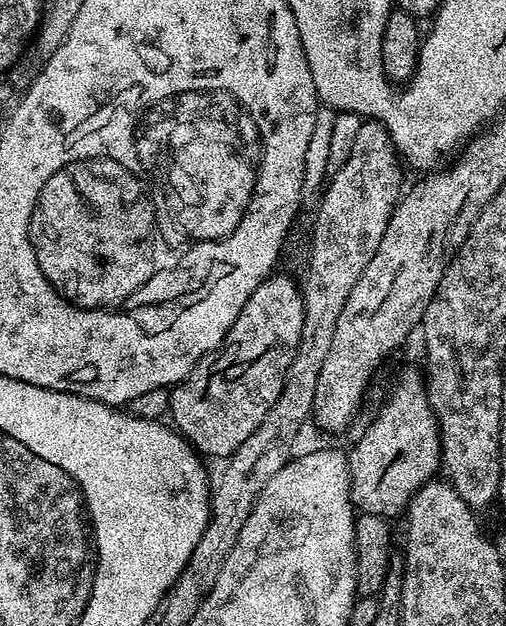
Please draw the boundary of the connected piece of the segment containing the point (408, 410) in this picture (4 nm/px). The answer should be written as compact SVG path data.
M405 371L398 377L373 424L348 452L350 497L358 512L386 517L402 514L414 495L442 470L437 414L429 404L426 380L418 371Z

